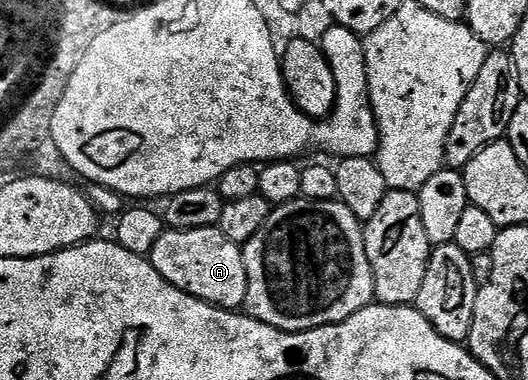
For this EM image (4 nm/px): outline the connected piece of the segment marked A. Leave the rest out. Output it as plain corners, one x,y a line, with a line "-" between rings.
219,226
202,230
168,228
162,238
154,242
150,259
154,270
158,270
158,274
162,274
162,278
166,278
166,282
178,290
213,304
215,308
244,308
248,289
244,249
241,245
230,242
230,238
222,234

